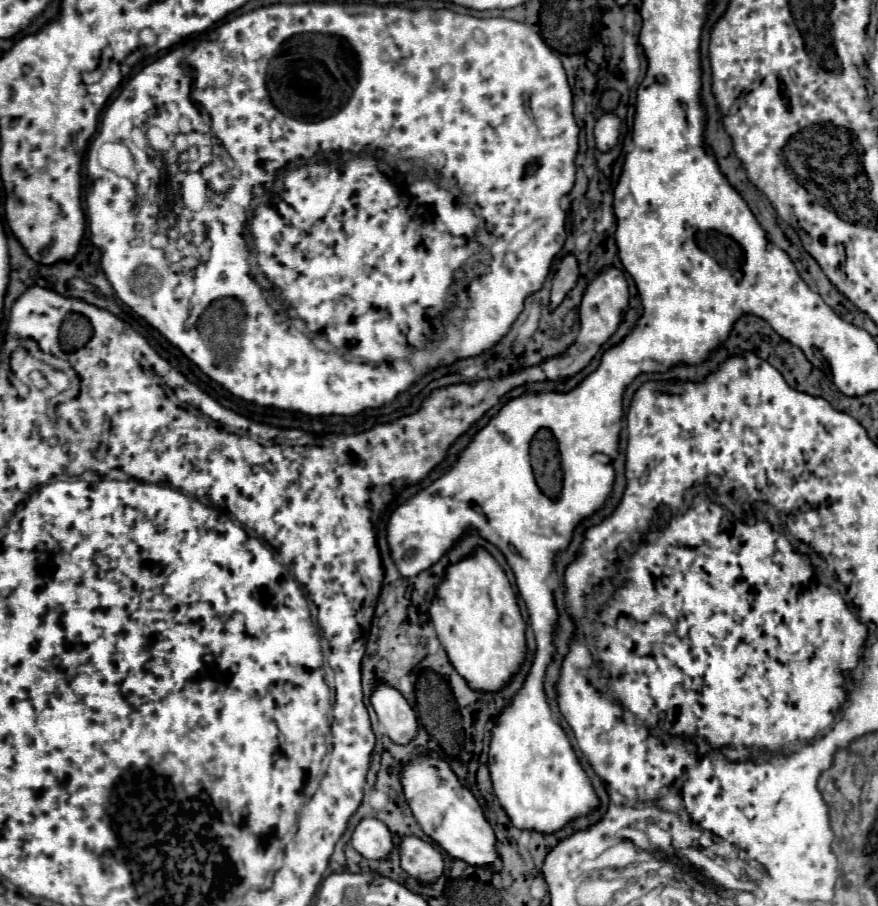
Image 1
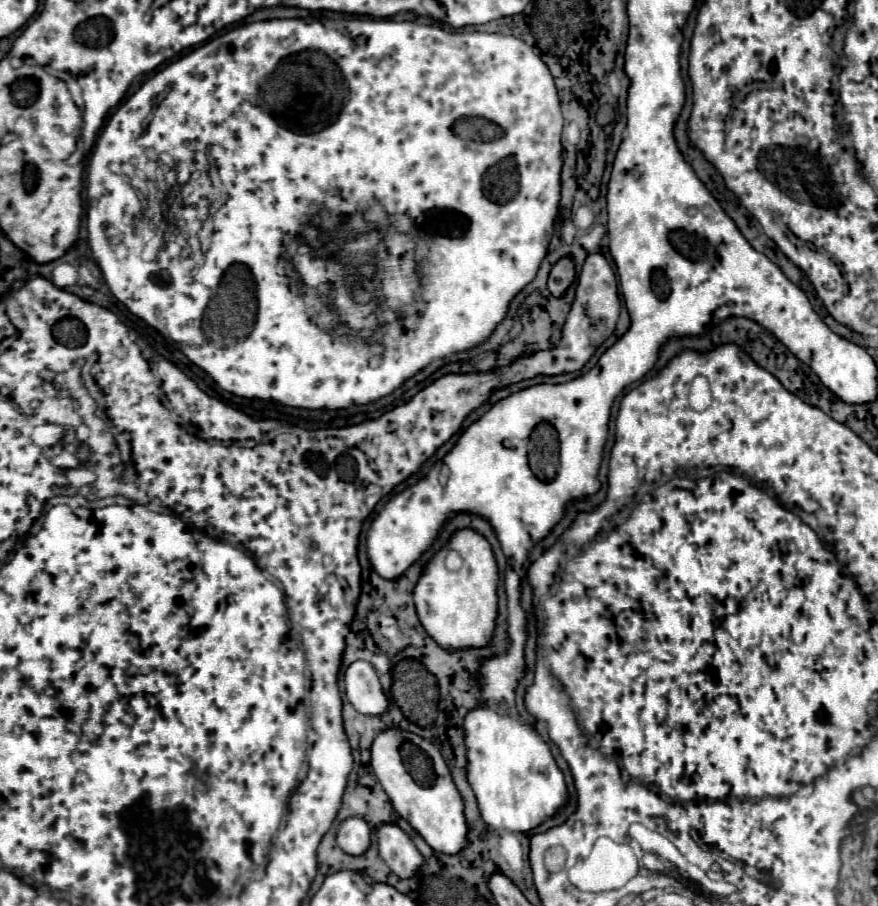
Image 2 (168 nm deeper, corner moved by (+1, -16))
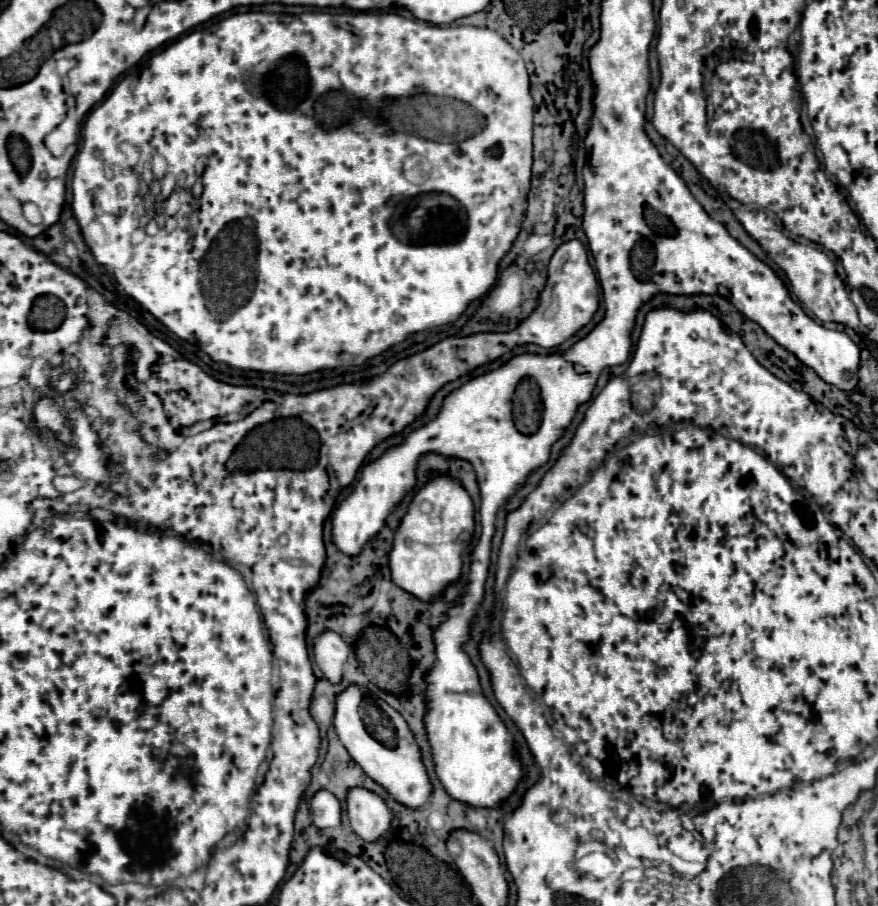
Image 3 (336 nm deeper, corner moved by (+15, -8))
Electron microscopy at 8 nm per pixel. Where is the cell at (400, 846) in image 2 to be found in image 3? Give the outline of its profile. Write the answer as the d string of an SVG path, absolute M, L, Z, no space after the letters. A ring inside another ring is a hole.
M367 788L347 790L347 818L351 828L367 842L375 842L389 832L391 810L381 796Z

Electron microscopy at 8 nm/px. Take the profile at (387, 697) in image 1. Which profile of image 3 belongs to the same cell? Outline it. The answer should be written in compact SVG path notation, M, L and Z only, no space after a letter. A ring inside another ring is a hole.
M323 630L313 644L315 664L331 682L341 680L341 670L349 652L351 652L349 644L333 630Z

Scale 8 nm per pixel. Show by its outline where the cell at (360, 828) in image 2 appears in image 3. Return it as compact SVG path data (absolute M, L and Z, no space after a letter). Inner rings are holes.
M319 790L311 796L309 812L317 828L333 828L341 824L341 804L327 790Z

